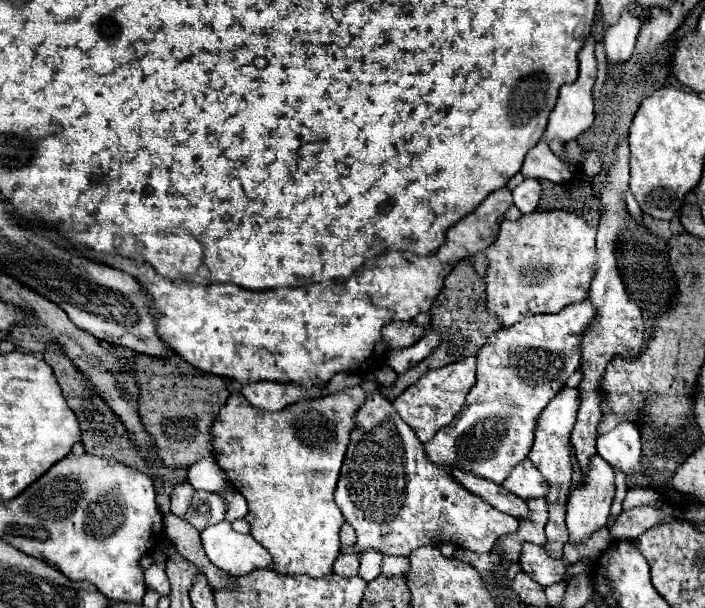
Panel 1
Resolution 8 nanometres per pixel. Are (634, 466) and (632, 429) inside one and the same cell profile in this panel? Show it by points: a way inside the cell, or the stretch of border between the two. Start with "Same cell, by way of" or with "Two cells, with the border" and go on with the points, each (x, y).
Same cell, by way of (633, 455)

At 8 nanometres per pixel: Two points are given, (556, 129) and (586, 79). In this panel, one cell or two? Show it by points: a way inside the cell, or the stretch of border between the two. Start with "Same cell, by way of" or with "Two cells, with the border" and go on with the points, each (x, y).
Same cell, by way of (560, 127)

